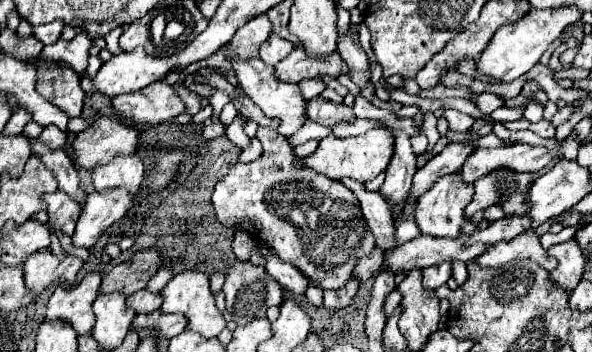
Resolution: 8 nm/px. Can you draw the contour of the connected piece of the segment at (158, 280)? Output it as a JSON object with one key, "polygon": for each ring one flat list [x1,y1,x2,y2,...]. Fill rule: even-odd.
{"polygon":[[159,269,159,271,151,277,151,281,147,283,145,289,147,289,147,291,157,291,157,293,159,293,159,291,169,283,171,277,173,277,173,271,171,271,171,269]]}

